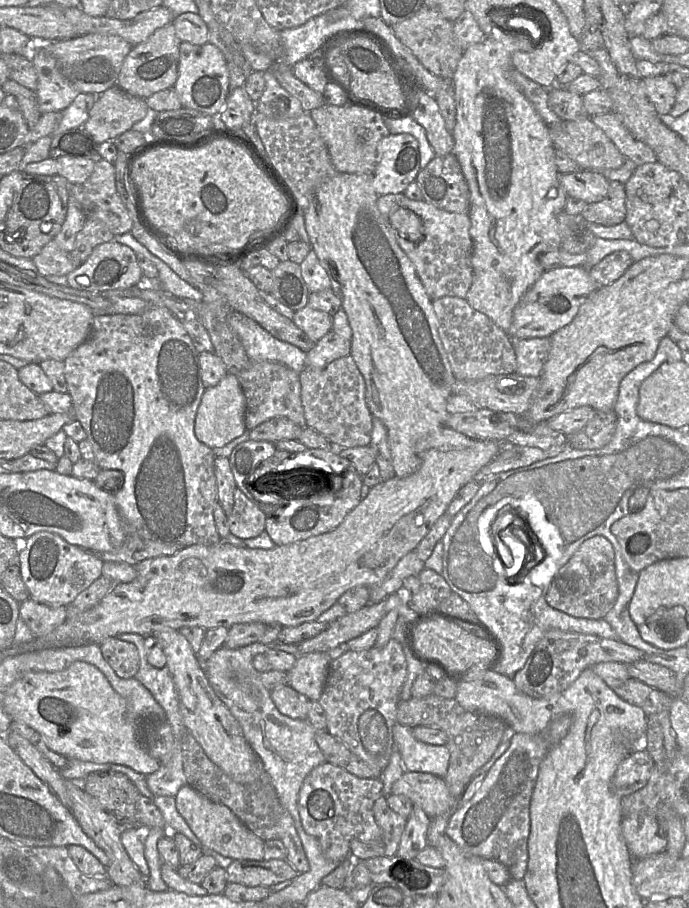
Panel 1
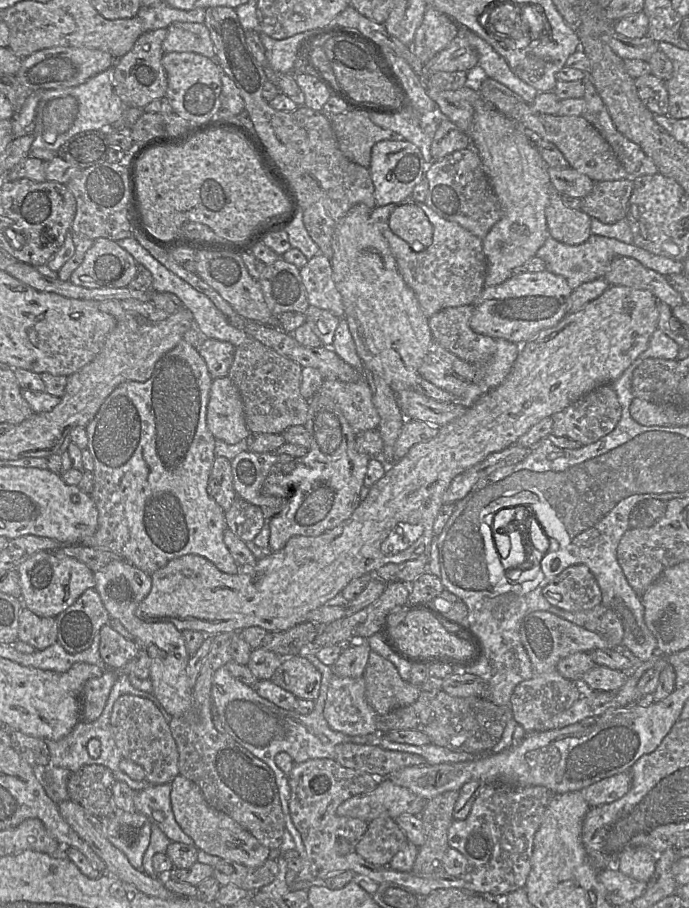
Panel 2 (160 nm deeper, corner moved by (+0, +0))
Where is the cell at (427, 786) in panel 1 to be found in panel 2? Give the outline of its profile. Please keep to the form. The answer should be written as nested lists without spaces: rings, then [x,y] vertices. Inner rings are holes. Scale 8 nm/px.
[[[381,778],[373,791],[355,795],[340,804],[337,814],[367,823],[379,817],[395,820],[402,814],[420,816],[426,802],[408,788],[396,785],[389,778]]]

